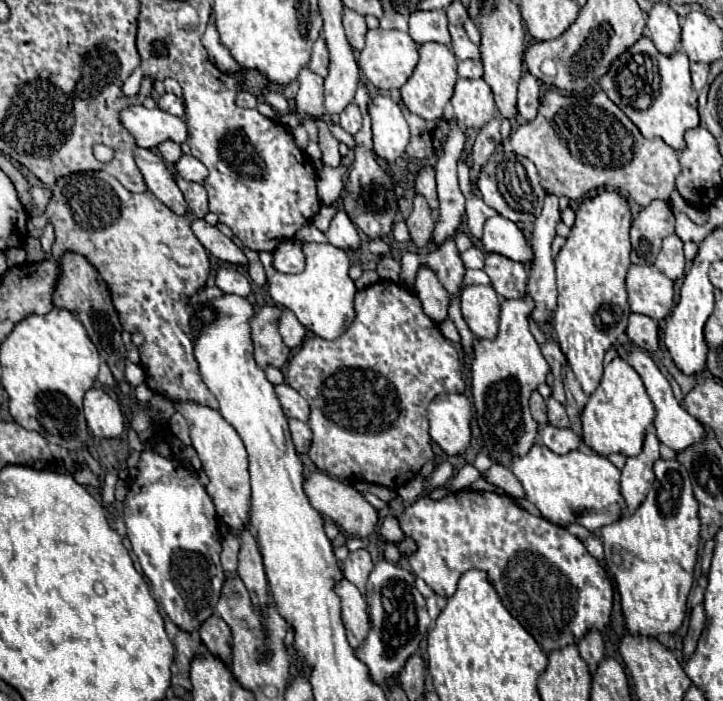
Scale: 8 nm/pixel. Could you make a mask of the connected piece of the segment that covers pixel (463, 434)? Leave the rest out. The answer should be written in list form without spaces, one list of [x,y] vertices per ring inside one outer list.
[[[438,395],[428,407],[430,437],[446,455],[462,455],[470,445],[472,407],[464,395]]]

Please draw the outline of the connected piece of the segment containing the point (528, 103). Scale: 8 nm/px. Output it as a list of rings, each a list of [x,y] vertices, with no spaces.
[[[526,73],[518,85],[518,115],[532,121],[540,105],[540,83],[534,75]]]

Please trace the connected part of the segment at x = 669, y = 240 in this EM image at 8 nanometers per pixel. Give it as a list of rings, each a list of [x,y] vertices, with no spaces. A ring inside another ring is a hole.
[[[678,235],[666,237],[664,239],[664,245],[662,245],[662,251],[658,253],[656,263],[654,263],[672,281],[684,277],[686,261],[684,261],[684,249],[682,247],[684,247],[684,243],[680,241]]]

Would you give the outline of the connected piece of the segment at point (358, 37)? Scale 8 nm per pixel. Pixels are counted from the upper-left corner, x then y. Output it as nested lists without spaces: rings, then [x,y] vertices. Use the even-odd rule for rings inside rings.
[[[344,7],[344,29],[346,29],[346,37],[350,41],[350,45],[358,51],[364,49],[364,39],[366,39],[366,23],[364,17],[350,11],[348,7]]]

